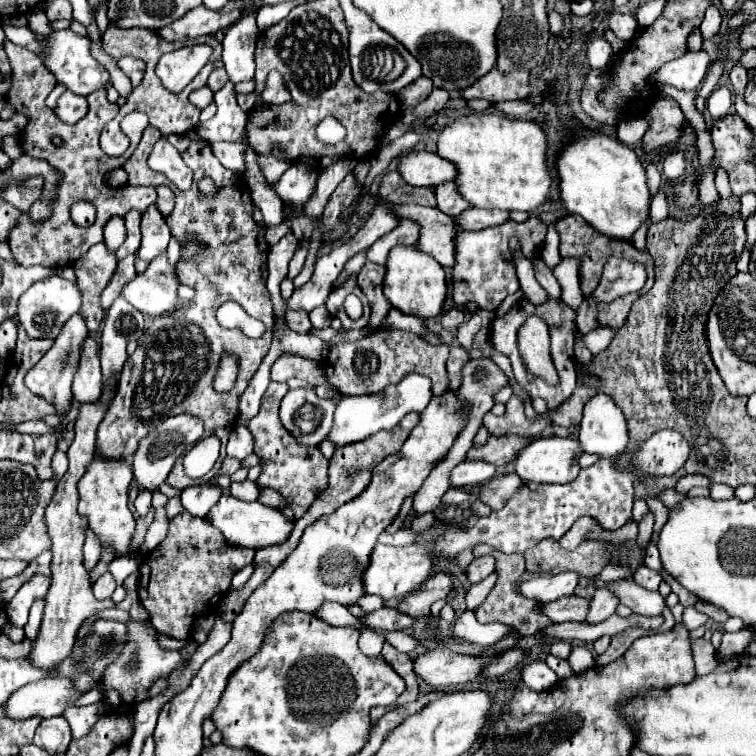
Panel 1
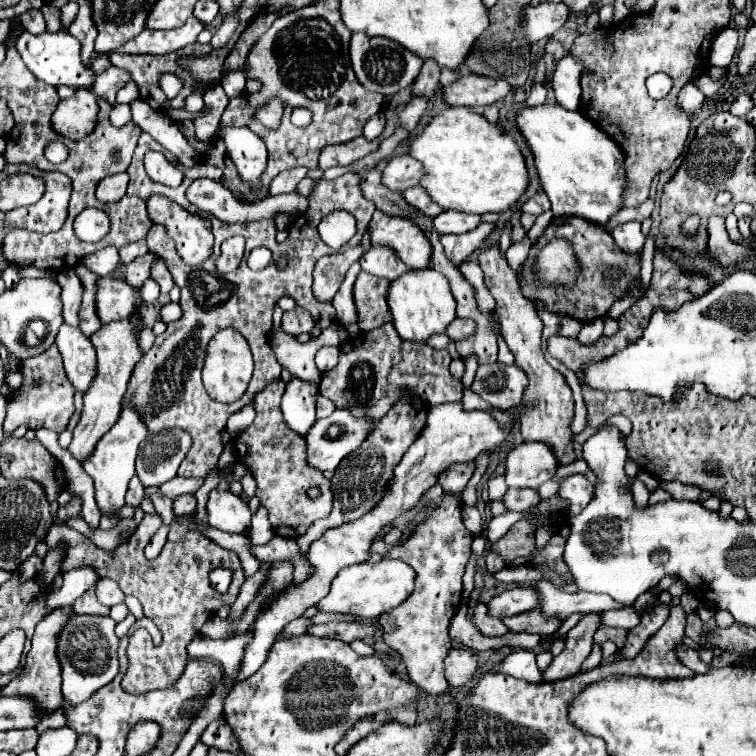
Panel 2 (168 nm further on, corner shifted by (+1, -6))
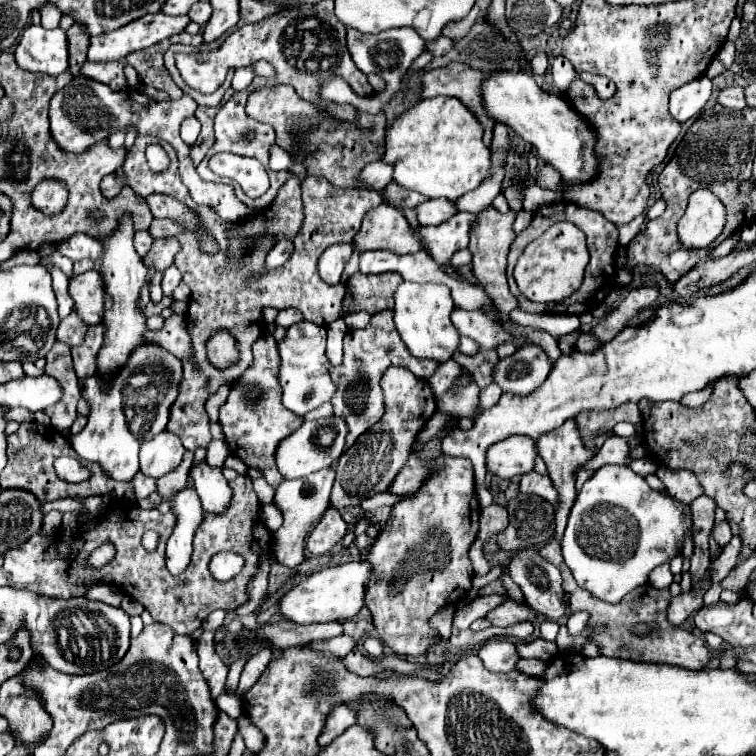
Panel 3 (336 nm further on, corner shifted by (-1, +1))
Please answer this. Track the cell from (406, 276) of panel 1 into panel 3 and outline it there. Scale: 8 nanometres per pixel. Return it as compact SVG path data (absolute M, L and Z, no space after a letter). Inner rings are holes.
M404 281L398 285L398 291L394 293L394 301L396 301L394 323L410 353L414 357L434 359L438 363L448 361L458 349L458 331L450 323L450 313L456 307L450 297L450 289L446 285L436 285L436 283L420 285L420 283Z

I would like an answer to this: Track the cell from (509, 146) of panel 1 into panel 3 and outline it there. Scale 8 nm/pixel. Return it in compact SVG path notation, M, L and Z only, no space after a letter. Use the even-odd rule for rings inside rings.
M432 97L422 99L412 109L404 111L392 127L386 131L386 153L382 161L394 163L394 181L410 191L418 191L428 199L446 197L450 201L460 199L464 193L474 191L490 177L492 167L492 145L484 143L484 127L478 123L478 117L454 97Z

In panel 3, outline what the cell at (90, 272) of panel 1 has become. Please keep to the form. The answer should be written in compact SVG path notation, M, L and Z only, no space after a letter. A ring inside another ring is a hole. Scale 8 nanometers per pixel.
M72 309L72 313L60 321L58 331L56 331L56 339L68 343L70 347L76 347L86 337L86 331L88 331L86 323L82 323L82 319L78 319L78 313Z

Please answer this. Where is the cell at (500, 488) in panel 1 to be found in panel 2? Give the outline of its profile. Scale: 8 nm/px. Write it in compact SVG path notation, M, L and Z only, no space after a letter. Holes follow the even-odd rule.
M510 488L504 496L504 504L508 510L524 512L526 508L540 504L540 494L538 494L538 490L514 490L514 488Z

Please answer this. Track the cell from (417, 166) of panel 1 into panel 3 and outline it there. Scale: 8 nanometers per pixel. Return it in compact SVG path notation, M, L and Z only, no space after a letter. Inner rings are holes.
M374 161L368 167L364 167L364 171L360 173L360 179L364 179L372 189L382 191L392 181L392 173L394 173L394 167L390 167L390 163Z

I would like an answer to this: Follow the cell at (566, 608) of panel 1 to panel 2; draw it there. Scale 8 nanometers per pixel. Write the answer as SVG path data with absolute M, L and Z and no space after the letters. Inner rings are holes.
M528 610L510 618L502 620L504 626L510 632L530 632L538 636L552 636L562 622L556 622L556 618L544 618L540 610Z

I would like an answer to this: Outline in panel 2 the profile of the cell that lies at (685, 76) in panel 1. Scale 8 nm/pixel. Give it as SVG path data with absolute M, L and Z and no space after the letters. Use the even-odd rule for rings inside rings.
M690 82L688 86L684 86L684 88L680 90L680 94L678 94L678 106L680 106L684 112L688 112L690 116L694 116L694 114L700 112L704 100L706 100L706 96L704 96L692 82Z

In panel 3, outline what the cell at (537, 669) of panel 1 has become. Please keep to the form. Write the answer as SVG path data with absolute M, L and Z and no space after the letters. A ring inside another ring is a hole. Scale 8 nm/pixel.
M486 641L478 657L482 659L488 671L508 673L508 671L514 671L520 655L512 641Z

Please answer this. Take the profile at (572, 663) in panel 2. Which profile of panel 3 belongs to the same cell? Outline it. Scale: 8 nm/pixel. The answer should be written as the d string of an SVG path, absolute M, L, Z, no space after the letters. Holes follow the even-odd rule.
M520 659L518 661L518 671L526 673L530 677L542 677L546 667L548 667L546 661L536 661L536 659Z

